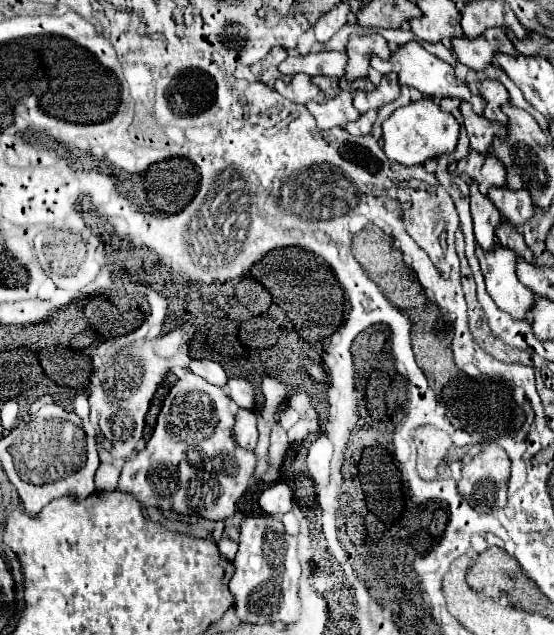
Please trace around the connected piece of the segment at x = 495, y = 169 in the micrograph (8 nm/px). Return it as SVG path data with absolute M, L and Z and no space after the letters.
M471 151L469 157L459 163L459 169L463 169L473 181L477 181L483 195L487 195L491 187L505 187L507 183L507 171L493 155L489 155L489 159L479 159L479 155Z

